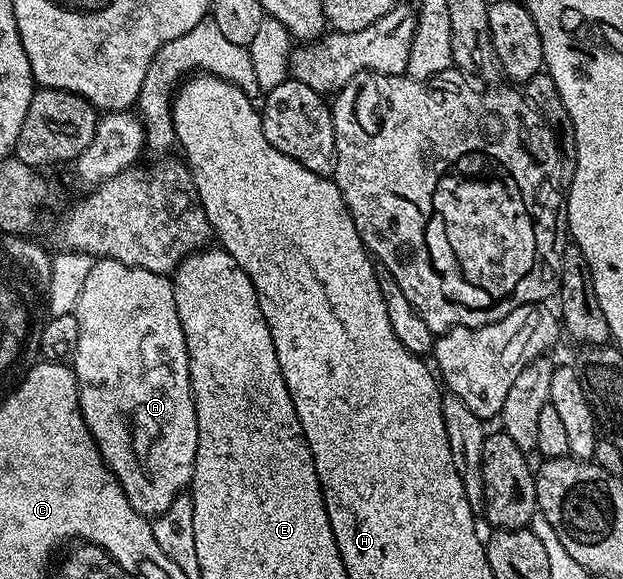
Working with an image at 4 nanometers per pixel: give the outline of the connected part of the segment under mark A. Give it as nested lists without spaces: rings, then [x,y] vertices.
[[[109,257],[93,260],[90,273],[86,276],[86,283],[82,285],[81,294],[78,296],[75,314],[78,319],[78,347],[72,356],[70,368],[76,375],[76,386],[80,392],[80,414],[84,416],[84,425],[90,431],[102,459],[108,464],[108,470],[116,476],[122,491],[126,491],[126,499],[130,499],[130,505],[134,507],[134,511],[138,511],[144,517],[154,519],[162,515],[162,511],[166,511],[170,503],[174,503],[174,499],[191,486],[198,451],[196,400],[192,394],[186,339],[182,331],[182,323],[178,319],[178,307],[174,303],[171,280],[163,273],[146,271],[142,267],[127,265]]]

